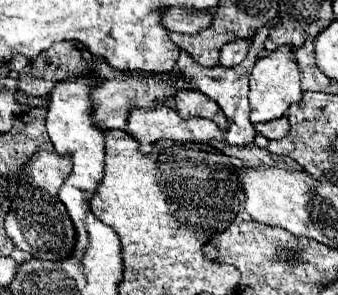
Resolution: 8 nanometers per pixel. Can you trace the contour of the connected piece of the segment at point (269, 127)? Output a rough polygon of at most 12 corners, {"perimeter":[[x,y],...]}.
{"perimeter":[[283,118],[257,124],[255,130],[267,140],[287,136],[289,122]]}

